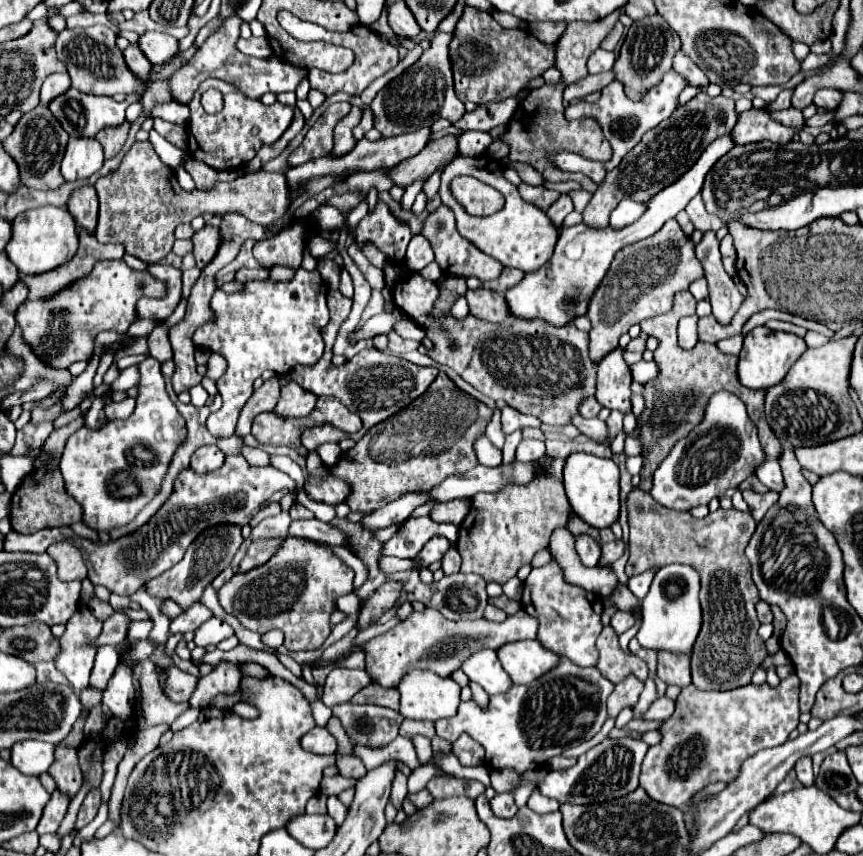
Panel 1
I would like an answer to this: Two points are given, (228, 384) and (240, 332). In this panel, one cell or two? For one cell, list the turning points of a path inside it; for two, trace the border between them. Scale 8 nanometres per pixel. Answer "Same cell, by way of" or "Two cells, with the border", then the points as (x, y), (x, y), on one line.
Same cell, by way of (231, 381)

